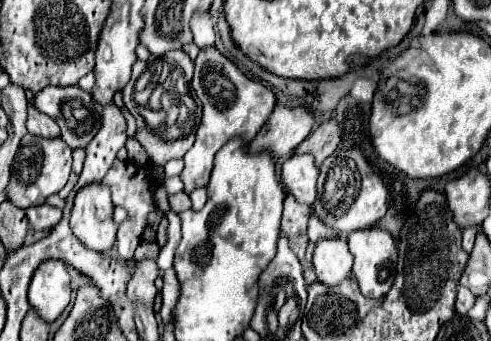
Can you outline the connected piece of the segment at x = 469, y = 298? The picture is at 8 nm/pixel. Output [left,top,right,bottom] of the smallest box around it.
[455,287,475,313]

